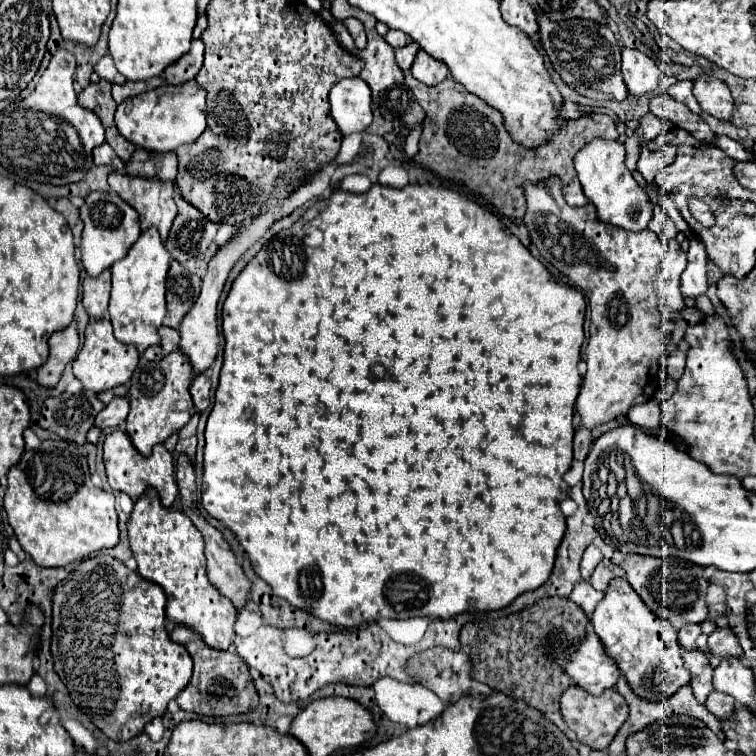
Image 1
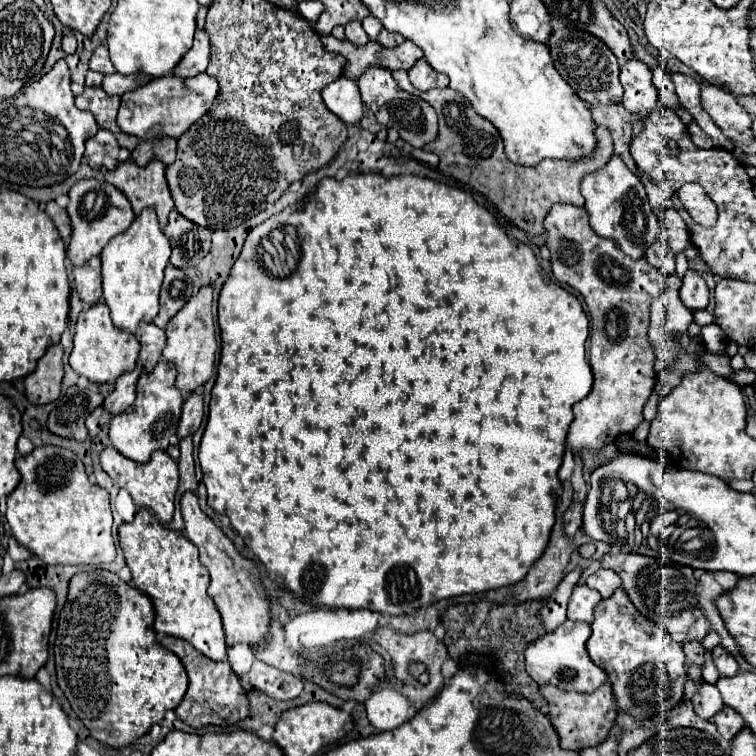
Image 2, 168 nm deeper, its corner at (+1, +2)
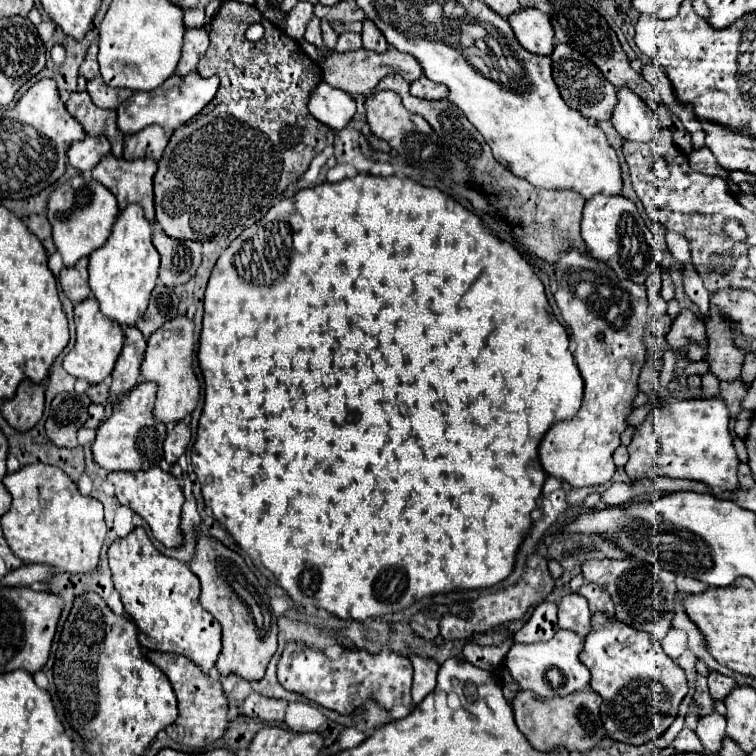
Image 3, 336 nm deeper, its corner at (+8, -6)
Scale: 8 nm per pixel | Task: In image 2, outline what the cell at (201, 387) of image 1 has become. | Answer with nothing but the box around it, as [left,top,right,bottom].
[177,392,203,438]

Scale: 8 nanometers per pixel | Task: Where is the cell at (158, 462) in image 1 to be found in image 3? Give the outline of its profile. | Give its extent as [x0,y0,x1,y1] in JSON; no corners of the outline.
[108,466,184,548]

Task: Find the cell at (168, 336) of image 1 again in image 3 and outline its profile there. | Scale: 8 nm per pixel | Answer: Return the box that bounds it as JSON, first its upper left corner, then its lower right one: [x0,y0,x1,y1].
[110,326,146,400]

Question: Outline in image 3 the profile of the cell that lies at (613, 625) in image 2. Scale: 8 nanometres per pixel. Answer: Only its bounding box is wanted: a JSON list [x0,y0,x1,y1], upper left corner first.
[580,612,688,746]

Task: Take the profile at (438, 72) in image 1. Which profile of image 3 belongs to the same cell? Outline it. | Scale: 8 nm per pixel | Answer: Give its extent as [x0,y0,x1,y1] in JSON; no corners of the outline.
[410,76,448,100]

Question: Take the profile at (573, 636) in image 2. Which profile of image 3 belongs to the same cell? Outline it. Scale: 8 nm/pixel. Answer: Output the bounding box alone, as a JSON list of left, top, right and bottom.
[504,630,590,698]

